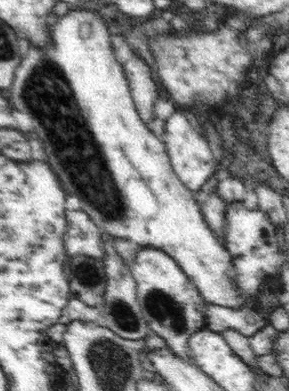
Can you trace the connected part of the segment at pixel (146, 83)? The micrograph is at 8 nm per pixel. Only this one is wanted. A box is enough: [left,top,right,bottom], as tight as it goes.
[123,55,158,125]

